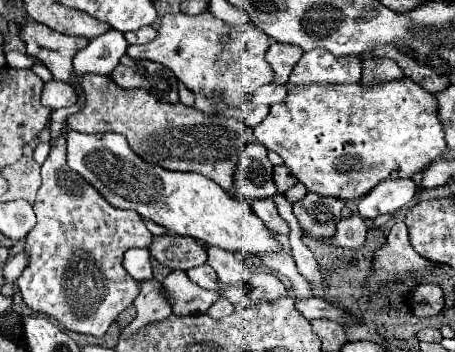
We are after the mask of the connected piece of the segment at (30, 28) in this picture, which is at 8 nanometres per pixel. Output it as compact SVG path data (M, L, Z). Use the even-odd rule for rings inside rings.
M27 20L19 28L19 38L25 42L27 54L43 62L51 70L51 74L63 82L69 82L75 52L85 48L89 42L81 36L53 32L49 26L37 24L35 20Z

